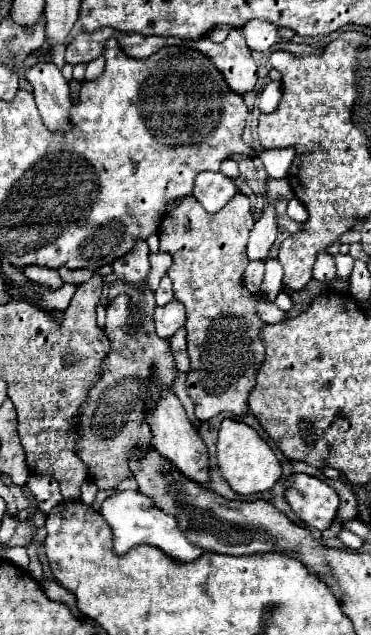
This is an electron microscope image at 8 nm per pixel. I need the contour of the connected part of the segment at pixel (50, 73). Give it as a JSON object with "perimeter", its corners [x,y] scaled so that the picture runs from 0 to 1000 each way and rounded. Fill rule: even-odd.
{"perimeter":[[[102,98],[75,110],[70,123],[92,139],[92,154],[124,202],[140,208],[189,205],[194,192],[167,176],[189,176],[199,157],[167,113],[140,98]]]}

